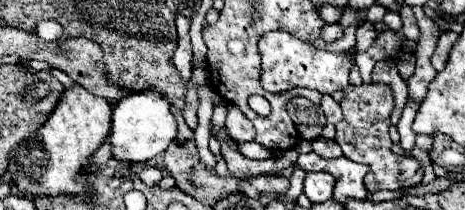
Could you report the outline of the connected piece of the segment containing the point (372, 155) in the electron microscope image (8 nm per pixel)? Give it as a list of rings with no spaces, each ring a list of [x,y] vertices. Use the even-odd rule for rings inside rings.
[[[370,82],[360,86],[347,86],[343,90],[344,98],[341,102],[343,108],[343,120],[335,126],[337,134],[335,140],[343,148],[343,154],[355,162],[367,164],[371,170],[365,178],[365,186],[369,194],[379,190],[399,190],[399,188],[411,188],[421,182],[423,170],[421,162],[407,154],[395,154],[391,150],[391,138],[389,138],[389,116],[393,112],[395,100],[393,90],[389,84]]]

